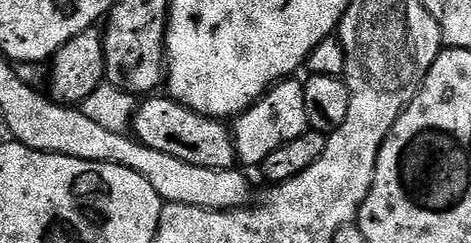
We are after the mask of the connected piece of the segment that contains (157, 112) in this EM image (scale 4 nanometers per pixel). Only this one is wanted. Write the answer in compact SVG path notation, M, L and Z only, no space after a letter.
M156 94L145 99L137 107L130 128L135 139L150 146L150 150L170 154L173 158L182 158L182 162L190 162L190 166L206 166L206 170L237 167L236 147L231 127L223 119L203 116L202 113L195 112L167 95Z

